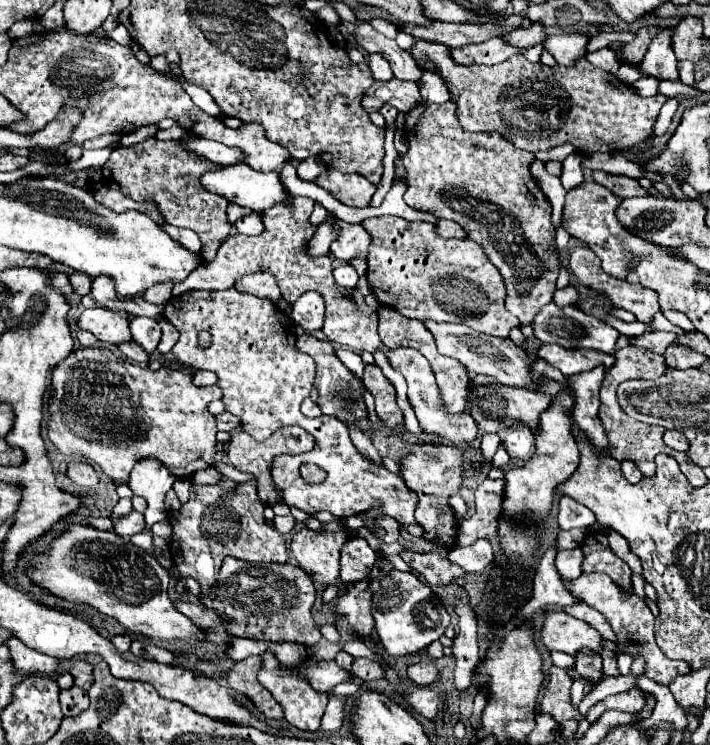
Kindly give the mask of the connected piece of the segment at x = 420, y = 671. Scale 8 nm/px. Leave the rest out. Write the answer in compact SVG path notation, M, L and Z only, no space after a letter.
M421 661L421 663L413 663L407 667L407 679L413 681L415 685L423 687L423 685L431 685L433 681L439 679L439 671L435 669L433 663Z

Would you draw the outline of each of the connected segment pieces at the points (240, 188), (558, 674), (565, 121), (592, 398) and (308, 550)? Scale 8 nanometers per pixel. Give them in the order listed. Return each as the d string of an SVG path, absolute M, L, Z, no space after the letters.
M229 165L221 171L215 173L205 173L201 177L201 183L205 185L205 189L209 189L211 193L219 193L223 197L229 199L229 203L237 203L243 207L253 209L255 213L263 213L265 209L283 203L283 205L291 205L291 195L287 193L287 189L283 187L279 174L276 172L259 173L255 169L251 169L249 165Z
M553 665L549 669L549 683L543 693L543 713L549 713L557 723L565 723L569 719L579 723L587 719L589 725L593 725L597 721L597 713L581 715L581 711L571 701L571 685L573 679L567 675L567 671Z
M413 37L413 47L409 55L417 61L417 65L425 71L437 73L451 97L457 105L457 117L467 131L497 131L507 141L513 141L515 147L535 151L549 151L563 143L573 143L577 153L595 153L607 151L615 153L625 147L633 147L639 141L653 137L653 127L659 117L663 103L667 101L665 95L657 93L655 97L639 97L633 87L619 81L615 75L595 69L589 61L579 59L575 65L555 65L545 67L543 63L531 63L523 55L515 55L499 65L459 65L451 59L451 49L441 43L429 43L425 39Z
M595 367L585 373L567 377L567 387L573 393L573 419L585 431L591 445L599 451L607 451L607 437L597 417L599 409L599 387L603 381L605 369Z
M341 521L325 523L325 531L317 533L301 527L291 537L291 551L301 569L321 585L333 585L339 577L339 551L347 541Z

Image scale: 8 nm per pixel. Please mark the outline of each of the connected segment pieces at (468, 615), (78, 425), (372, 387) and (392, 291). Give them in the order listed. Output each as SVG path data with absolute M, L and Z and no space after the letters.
M459 595L455 601L455 613L459 615L459 635L453 639L453 657L455 657L455 673L453 681L459 693L465 693L471 687L473 669L479 663L479 647L477 647L477 619L467 601L467 595Z
M89 347L89 349L75 349L65 361L61 361L55 371L53 371L53 395L49 401L49 421L47 421L47 429L49 429L49 439L51 443L65 455L65 457L83 457L93 461L95 465L99 465L99 469L113 481L117 483L127 483L129 481L129 473L133 469L133 465L145 457L157 457L161 459L161 463L169 469L169 473L175 479L189 479L195 471L199 469L207 469L211 463L215 463L215 455L217 455L217 419L215 415L209 413L207 405L215 399L221 399L221 389L217 385L211 387L195 387L191 381L191 375L179 371L179 369L169 369L169 367L161 367L159 371L151 371L147 365L133 365L129 363L125 357L113 353L111 349L105 347Z
M365 365L363 371L363 383L375 397L375 411L379 419L389 427L389 429L399 429L403 425L403 411L397 405L397 393L393 383L383 375L379 365Z
M371 217L361 223L369 235L373 237L371 251L367 257L369 269L367 269L367 279L369 287L375 295L375 299L385 305L395 309L397 313L417 319L417 321L461 321L463 325L469 325L477 333L493 335L493 337L509 337L513 327L519 327L521 323L517 317L513 317L505 309L505 279L497 271L497 267L485 257L485 251L481 245L477 245L471 239L443 239L437 237L437 231L433 229L433 223L425 221L407 221L403 217Z

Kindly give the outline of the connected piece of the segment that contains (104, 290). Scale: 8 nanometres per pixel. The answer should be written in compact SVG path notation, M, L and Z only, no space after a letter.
M93 277L91 295L101 307L107 307L107 309L119 311L119 313L127 313L125 311L125 301L121 301L117 297L117 291L113 289L113 281L109 277Z

